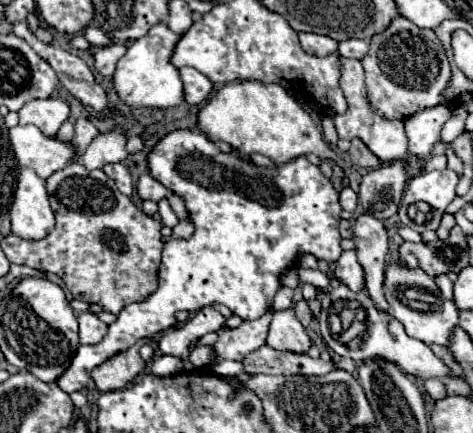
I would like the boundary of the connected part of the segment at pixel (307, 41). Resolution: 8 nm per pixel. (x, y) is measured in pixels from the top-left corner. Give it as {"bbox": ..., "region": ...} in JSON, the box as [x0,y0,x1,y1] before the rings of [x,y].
{"bbox":[300,32,338,56],"region":[[[300,32],[300,44],[308,54],[314,56],[328,56],[334,54],[338,50],[338,42],[328,38],[328,36],[320,36],[320,34],[310,34],[310,32]]]}

